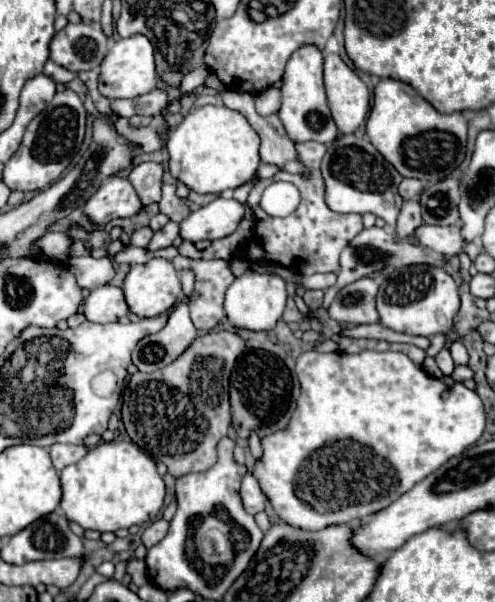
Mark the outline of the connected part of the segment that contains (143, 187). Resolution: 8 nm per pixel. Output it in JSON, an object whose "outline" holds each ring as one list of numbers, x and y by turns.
{"outline":[[141,163,133,167,133,171,129,173,129,181,145,207,161,199,161,177,163,177,161,163]]}

